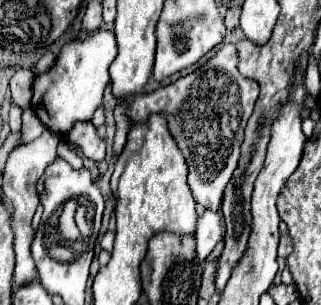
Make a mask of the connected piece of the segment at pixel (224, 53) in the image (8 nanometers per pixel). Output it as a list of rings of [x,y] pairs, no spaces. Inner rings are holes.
[[[226,43],[206,65],[202,65],[200,69],[196,69],[196,73],[190,73],[166,87],[160,87],[148,95],[136,95],[130,103],[130,107],[126,109],[126,117],[130,119],[132,125],[136,123],[144,123],[152,113],[160,113],[166,117],[168,121],[168,129],[172,133],[172,137],[176,139],[184,159],[186,159],[186,165],[188,165],[188,185],[194,193],[194,199],[196,203],[200,203],[202,207],[206,209],[220,209],[222,205],[222,195],[224,195],[224,189],[236,169],[236,163],[238,163],[238,157],[240,157],[240,145],[242,145],[242,139],[244,139],[244,127],[246,127],[246,121],[248,117],[252,115],[252,107],[258,99],[258,83],[248,79],[248,77],[242,77],[238,73],[238,51],[236,51],[236,45],[234,43]]]

